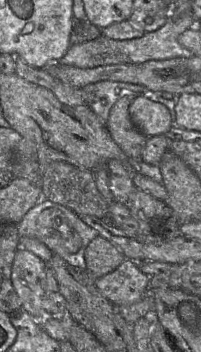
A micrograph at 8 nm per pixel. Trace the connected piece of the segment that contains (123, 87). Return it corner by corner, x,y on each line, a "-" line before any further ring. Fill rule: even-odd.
108,80
88,84
81,89
85,104
103,124
107,123
110,110
120,97
130,93
144,94
147,91
142,85

